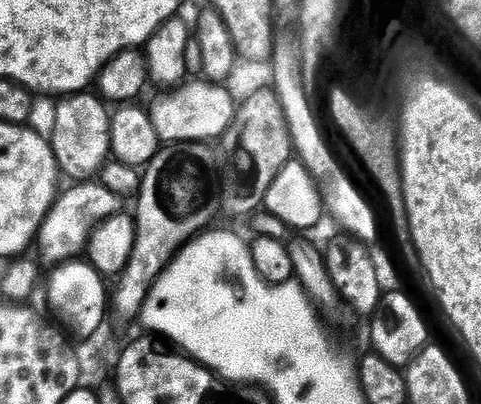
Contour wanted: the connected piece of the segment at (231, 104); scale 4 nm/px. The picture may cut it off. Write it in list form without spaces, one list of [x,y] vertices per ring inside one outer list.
[[[192,78],[171,90],[164,90],[150,107],[154,130],[165,145],[189,142],[213,142],[231,129],[238,104],[227,87],[204,78]]]

